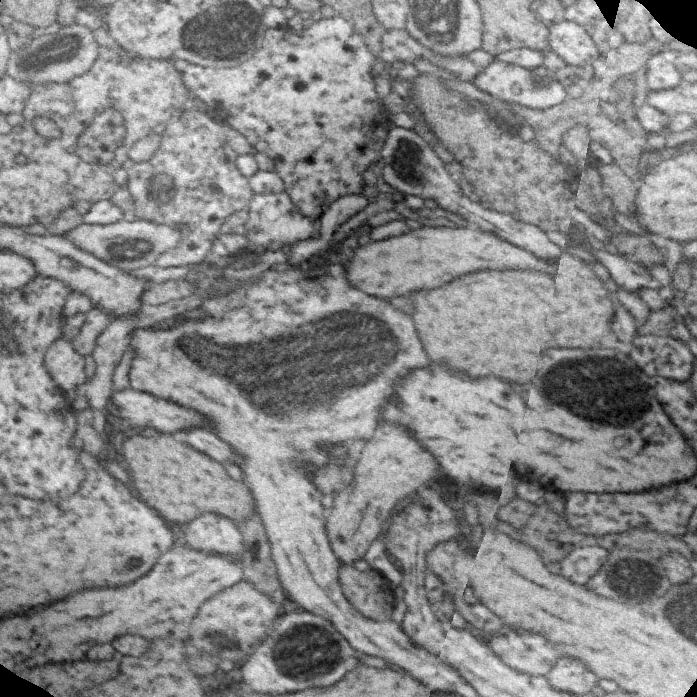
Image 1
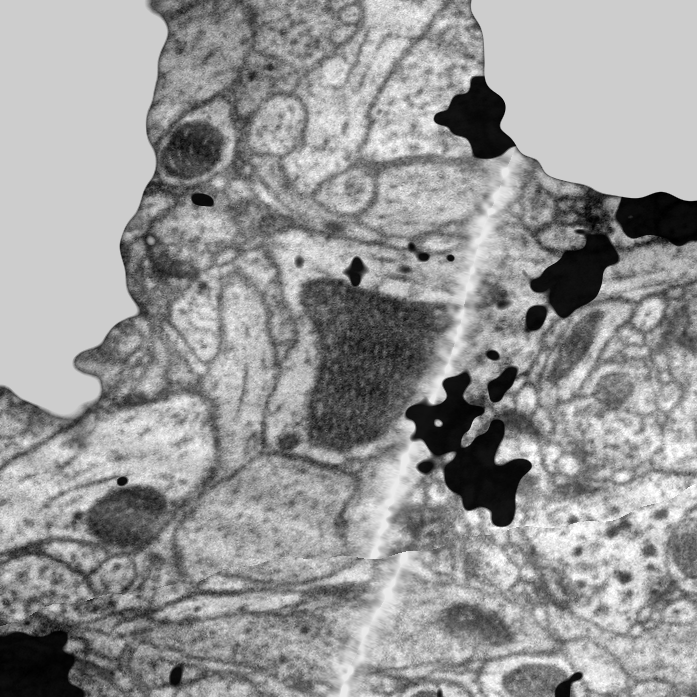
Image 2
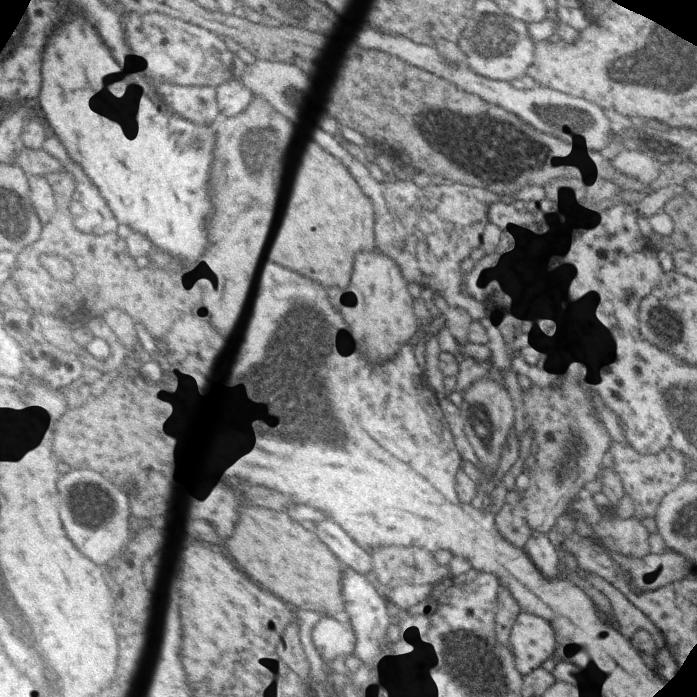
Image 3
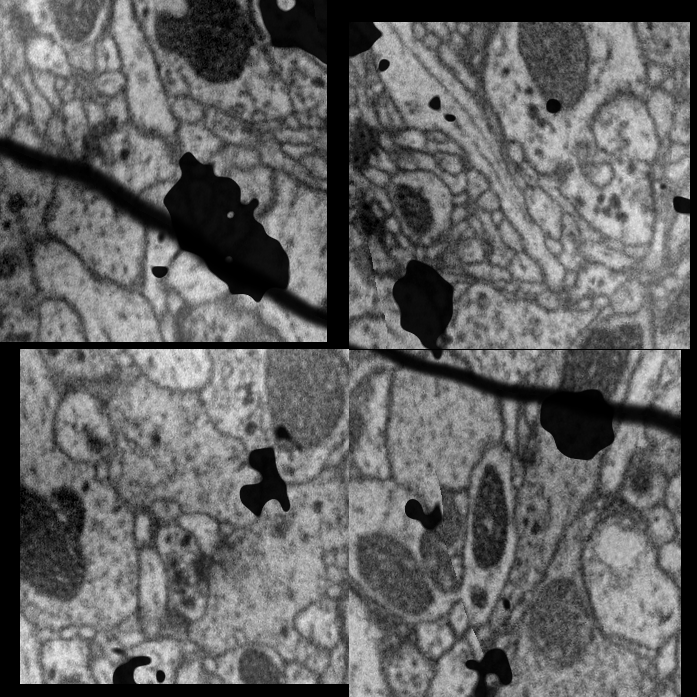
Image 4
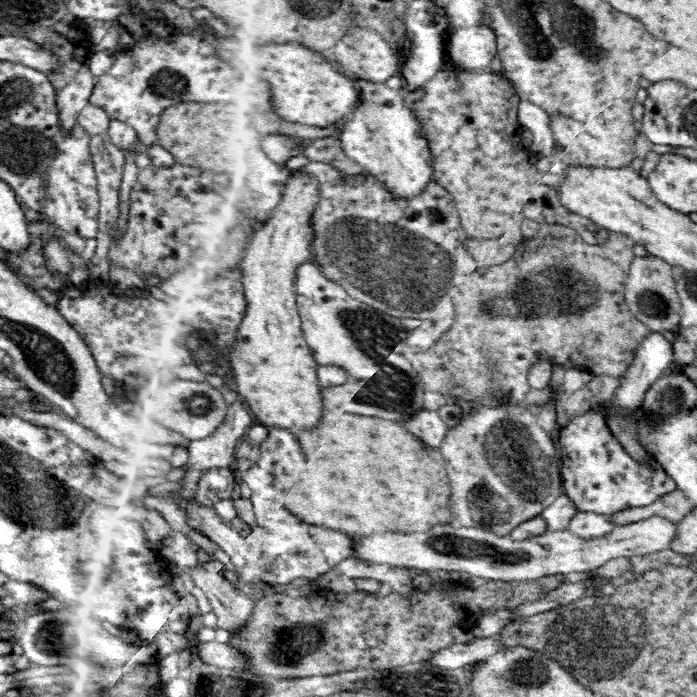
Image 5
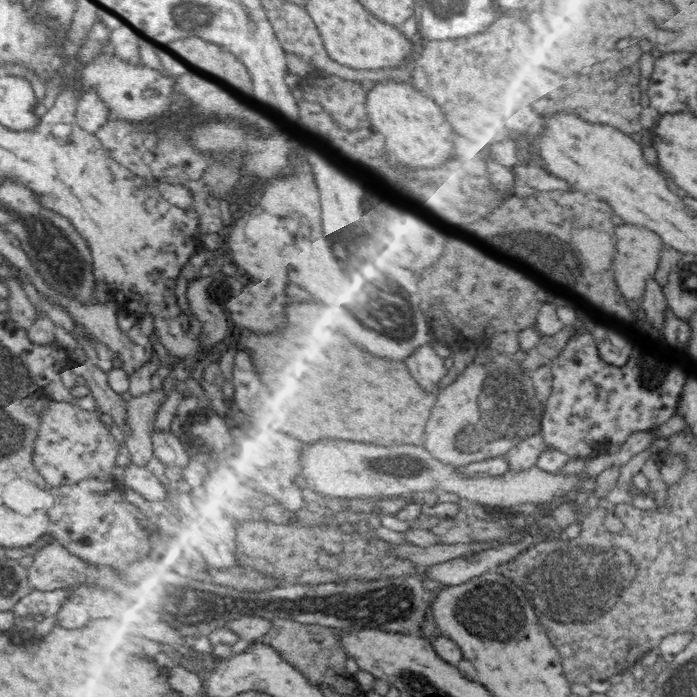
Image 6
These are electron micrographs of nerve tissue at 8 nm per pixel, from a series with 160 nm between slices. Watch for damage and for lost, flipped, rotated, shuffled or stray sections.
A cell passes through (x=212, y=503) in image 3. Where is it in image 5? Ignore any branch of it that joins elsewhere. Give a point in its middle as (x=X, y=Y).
(x=275, y=376)

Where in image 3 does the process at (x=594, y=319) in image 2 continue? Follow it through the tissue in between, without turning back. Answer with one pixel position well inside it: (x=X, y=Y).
(x=489, y=411)

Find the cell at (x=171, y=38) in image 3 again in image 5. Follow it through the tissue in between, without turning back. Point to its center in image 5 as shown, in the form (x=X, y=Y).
(x=586, y=525)

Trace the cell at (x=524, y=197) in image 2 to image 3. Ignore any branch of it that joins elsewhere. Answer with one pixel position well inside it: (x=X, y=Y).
(x=395, y=566)

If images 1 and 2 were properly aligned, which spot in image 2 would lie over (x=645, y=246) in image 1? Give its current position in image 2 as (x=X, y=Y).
(x=222, y=646)

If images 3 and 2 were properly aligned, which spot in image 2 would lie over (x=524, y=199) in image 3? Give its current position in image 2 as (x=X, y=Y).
(x=526, y=595)

